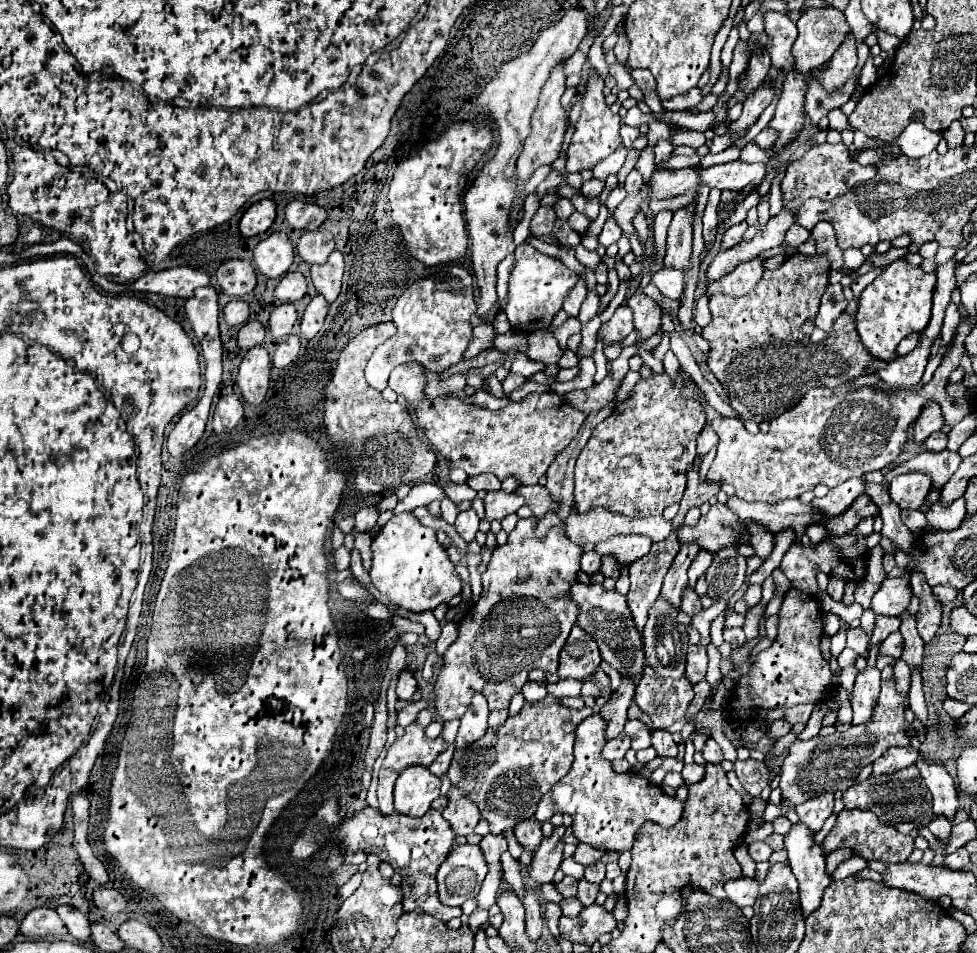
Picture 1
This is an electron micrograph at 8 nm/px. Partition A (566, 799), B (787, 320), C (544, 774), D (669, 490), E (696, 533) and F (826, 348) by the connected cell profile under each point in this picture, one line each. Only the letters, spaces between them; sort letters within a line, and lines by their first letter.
A
B F
C
D
E

